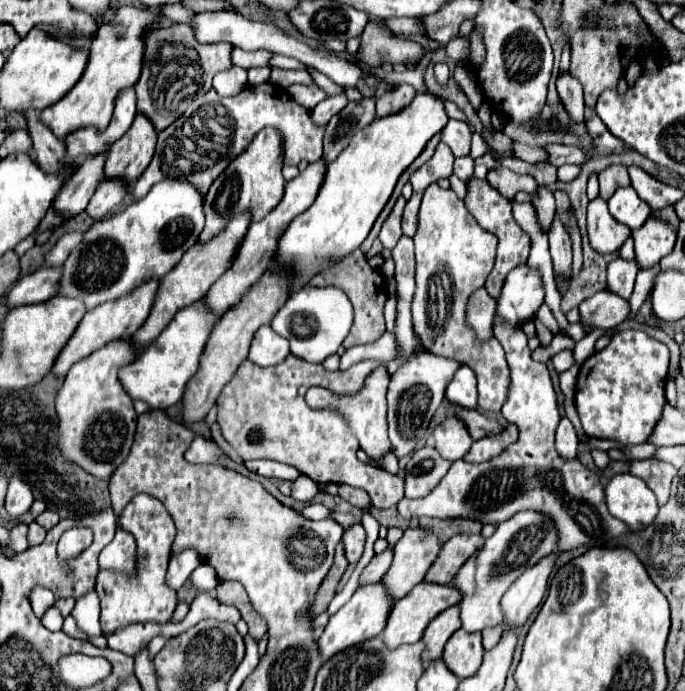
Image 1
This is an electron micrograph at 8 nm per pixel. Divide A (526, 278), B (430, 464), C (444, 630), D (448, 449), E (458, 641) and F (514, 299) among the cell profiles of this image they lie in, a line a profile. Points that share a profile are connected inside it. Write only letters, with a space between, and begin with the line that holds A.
A F
B
C
D
E

